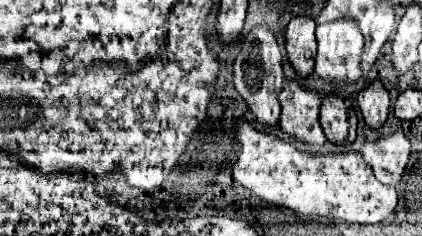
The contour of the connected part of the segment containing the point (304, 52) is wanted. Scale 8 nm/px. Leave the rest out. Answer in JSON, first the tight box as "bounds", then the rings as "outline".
{"bounds":[285,16,315,78],"outline":[[[307,16],[293,18],[285,32],[285,50],[289,64],[297,76],[307,78],[313,74],[315,48],[315,20]]]}

